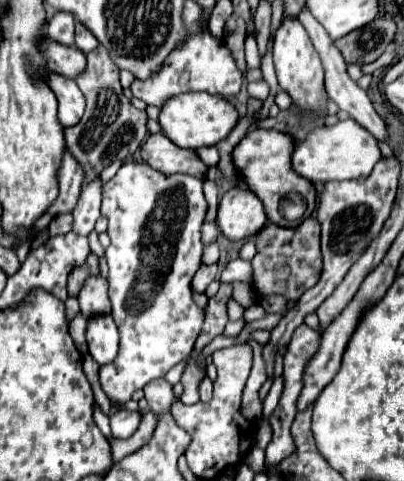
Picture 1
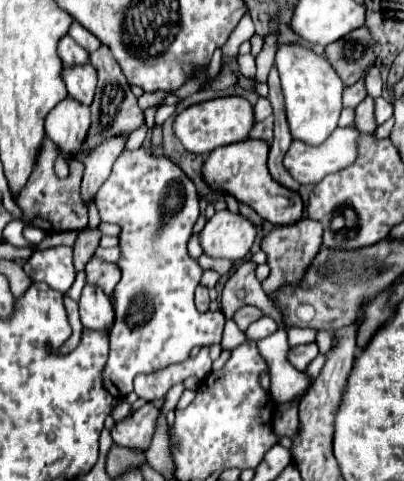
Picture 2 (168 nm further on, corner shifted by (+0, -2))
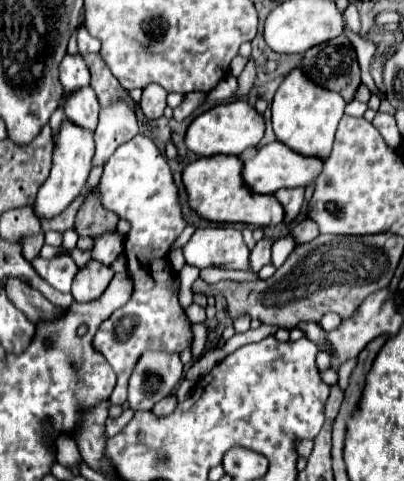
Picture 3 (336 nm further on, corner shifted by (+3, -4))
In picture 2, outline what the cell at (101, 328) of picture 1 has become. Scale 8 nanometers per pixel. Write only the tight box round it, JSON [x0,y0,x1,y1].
[78,285,114,333]

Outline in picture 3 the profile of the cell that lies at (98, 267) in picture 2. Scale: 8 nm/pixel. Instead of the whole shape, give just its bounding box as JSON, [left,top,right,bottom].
[91,229,125,265]

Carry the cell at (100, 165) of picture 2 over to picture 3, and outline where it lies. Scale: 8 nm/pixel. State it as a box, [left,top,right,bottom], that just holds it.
[93,99,139,165]

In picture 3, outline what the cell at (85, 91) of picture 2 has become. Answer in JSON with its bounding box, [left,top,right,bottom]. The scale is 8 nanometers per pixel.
[65,87,99,133]

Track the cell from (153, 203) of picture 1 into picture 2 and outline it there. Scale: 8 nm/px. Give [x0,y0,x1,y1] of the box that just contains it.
[96,149,224,397]

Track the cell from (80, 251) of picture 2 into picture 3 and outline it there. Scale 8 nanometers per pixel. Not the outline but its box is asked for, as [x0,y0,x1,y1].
[75,187,119,237]

